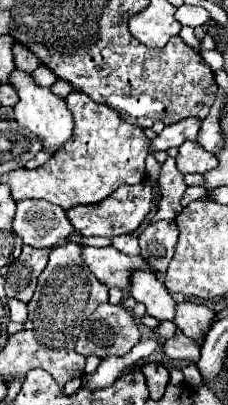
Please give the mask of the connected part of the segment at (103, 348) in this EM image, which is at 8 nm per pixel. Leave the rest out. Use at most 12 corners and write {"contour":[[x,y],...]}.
{"contour":[[100,304],[76,340],[82,356],[122,356],[138,344],[130,310]]}

